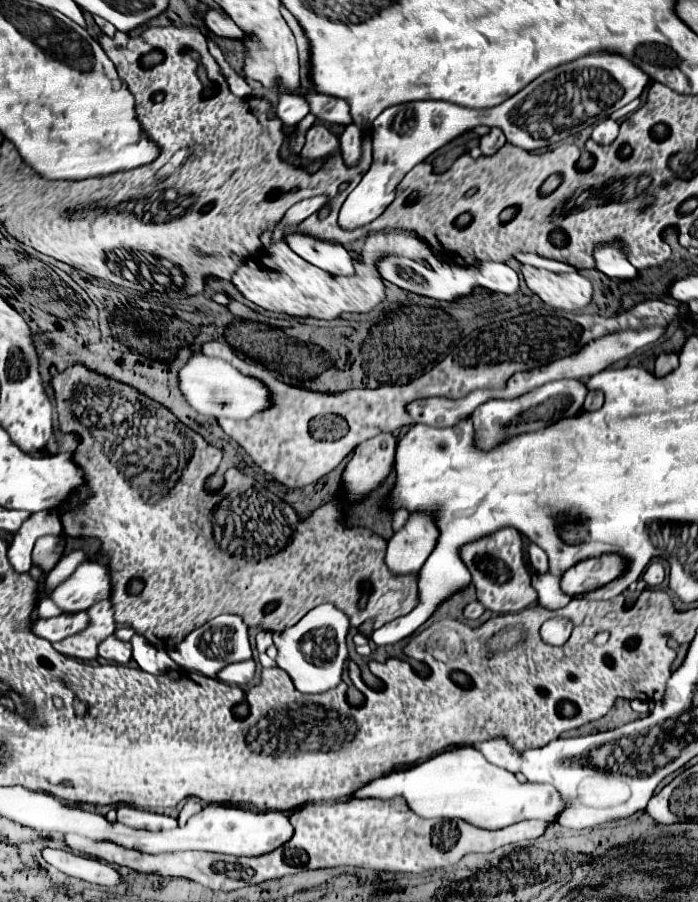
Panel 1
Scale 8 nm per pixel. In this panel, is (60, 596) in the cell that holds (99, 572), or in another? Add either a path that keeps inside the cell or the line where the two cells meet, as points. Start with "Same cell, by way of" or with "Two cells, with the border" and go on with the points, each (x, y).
Same cell, by way of (79, 585)

